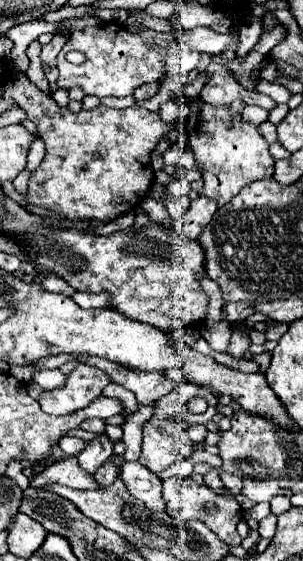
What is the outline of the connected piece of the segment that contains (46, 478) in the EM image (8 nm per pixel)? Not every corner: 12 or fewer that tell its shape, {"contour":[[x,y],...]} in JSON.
{"contour":[[76,456],[52,462],[30,486],[62,484],[74,490],[100,488]]}

